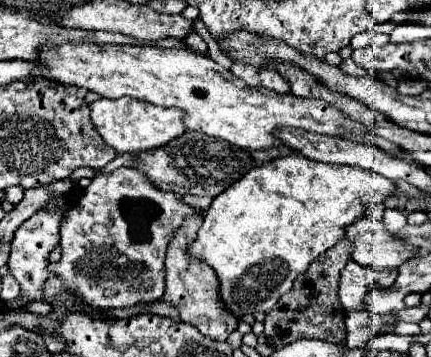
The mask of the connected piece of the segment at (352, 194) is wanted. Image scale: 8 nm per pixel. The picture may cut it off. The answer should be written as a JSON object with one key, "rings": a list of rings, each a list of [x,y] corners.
{"rings":[[[297,153],[279,157],[263,163],[261,167],[253,167],[237,183],[213,199],[203,217],[203,225],[197,231],[197,239],[187,245],[187,251],[217,271],[221,303],[231,315],[243,317],[259,311],[265,313],[283,293],[293,287],[293,279],[307,271],[313,259],[317,259],[345,235],[345,227],[349,227],[349,223],[363,217],[369,205],[385,201],[395,191],[393,181],[361,167],[325,165]]]}

